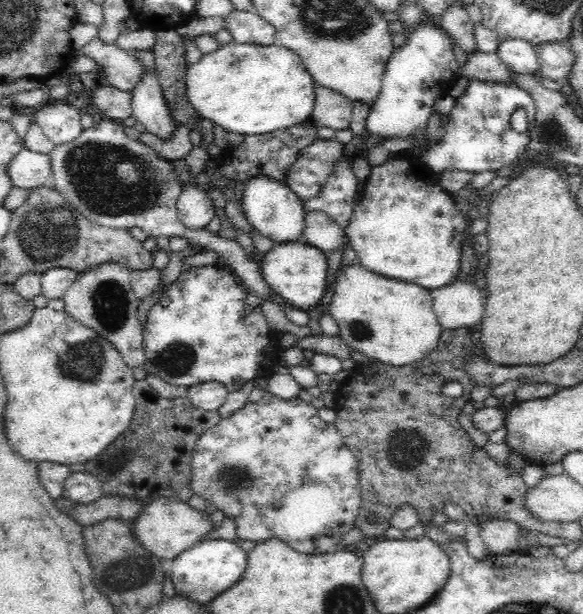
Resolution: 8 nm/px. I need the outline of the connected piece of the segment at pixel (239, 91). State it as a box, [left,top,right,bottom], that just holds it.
[184,42,315,137]

